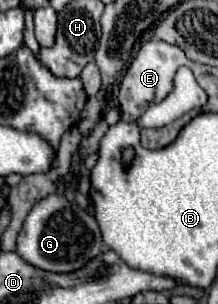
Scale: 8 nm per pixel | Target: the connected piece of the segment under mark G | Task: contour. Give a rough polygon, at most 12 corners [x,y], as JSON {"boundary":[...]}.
{"boundary":[[51,194],[17,236],[31,266],[69,274],[101,254],[97,220]]}

